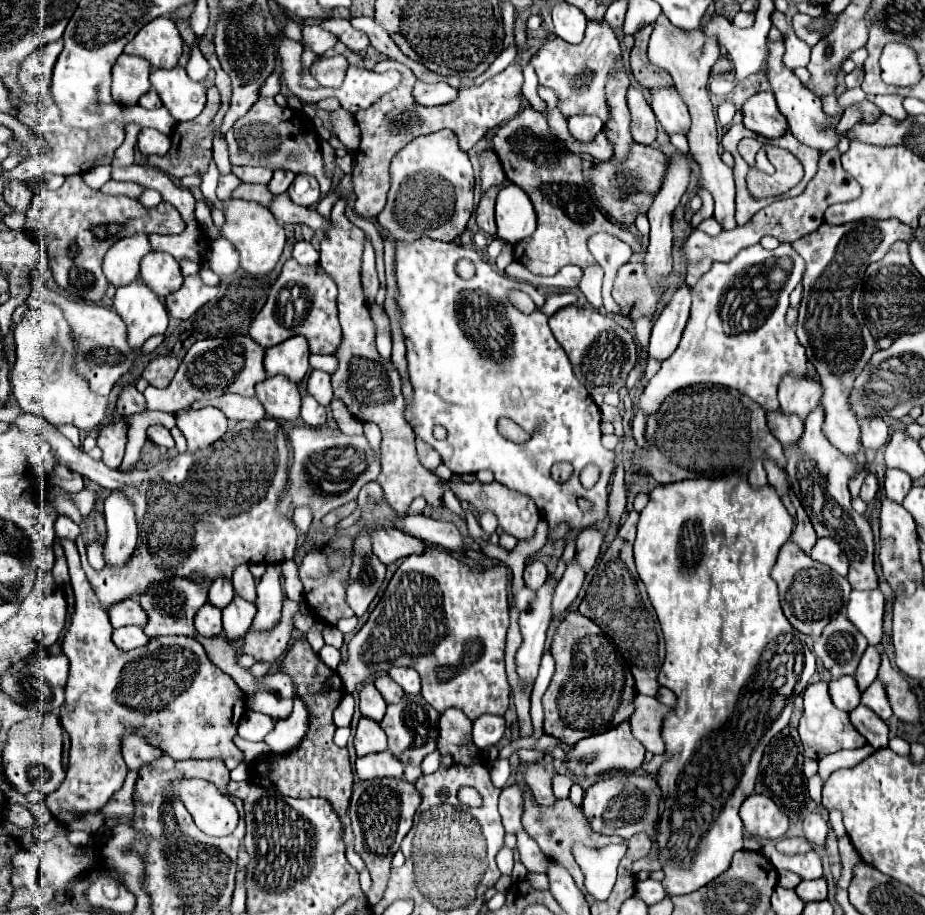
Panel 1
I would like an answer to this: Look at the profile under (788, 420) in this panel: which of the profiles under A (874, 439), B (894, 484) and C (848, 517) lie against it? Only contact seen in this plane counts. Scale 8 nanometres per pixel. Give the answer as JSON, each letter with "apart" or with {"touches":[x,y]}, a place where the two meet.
{"A":"apart","B":"apart","C":{"touches":[798,437]}}

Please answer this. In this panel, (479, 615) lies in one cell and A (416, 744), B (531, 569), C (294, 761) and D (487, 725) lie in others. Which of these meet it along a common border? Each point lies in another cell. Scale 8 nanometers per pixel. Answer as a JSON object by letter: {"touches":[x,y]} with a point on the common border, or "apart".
{"A":{"touches":[430,703]},"B":"apart","C":{"touches":[342,681]},"D":{"touches":[487,713]}}

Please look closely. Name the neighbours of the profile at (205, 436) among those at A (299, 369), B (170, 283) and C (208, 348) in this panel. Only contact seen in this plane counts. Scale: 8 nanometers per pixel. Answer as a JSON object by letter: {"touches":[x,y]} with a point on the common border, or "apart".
{"A":"apart","B":"apart","C":{"touches":[183,408]}}

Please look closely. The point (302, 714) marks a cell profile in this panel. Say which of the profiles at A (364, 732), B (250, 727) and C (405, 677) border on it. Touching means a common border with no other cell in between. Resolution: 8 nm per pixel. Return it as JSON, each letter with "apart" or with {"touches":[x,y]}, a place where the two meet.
{"A":"apart","B":{"touches":[269,732]},"C":"apart"}

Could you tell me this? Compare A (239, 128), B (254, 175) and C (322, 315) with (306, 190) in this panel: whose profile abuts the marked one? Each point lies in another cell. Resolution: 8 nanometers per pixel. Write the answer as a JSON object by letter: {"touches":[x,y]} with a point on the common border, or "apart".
{"A":{"touches":[316,180]},"B":"apart","C":"apart"}

